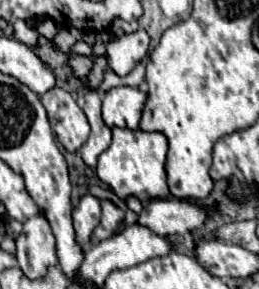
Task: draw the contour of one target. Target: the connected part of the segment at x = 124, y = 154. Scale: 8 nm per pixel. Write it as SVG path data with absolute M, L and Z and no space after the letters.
M113 129L113 141L109 149L99 155L97 175L103 183L107 183L119 199L137 197L141 203L153 199L167 199L167 139L161 133L145 133L145 131L131 131L131 129Z

